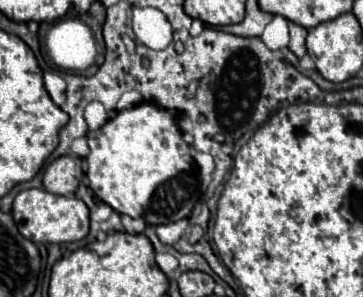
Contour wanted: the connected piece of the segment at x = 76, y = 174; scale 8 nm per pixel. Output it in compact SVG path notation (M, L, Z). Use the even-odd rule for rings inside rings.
M64 155L64 157L54 159L46 167L44 189L50 193L56 193L56 195L74 195L82 177L84 177L84 173L82 173L80 165L70 155Z

